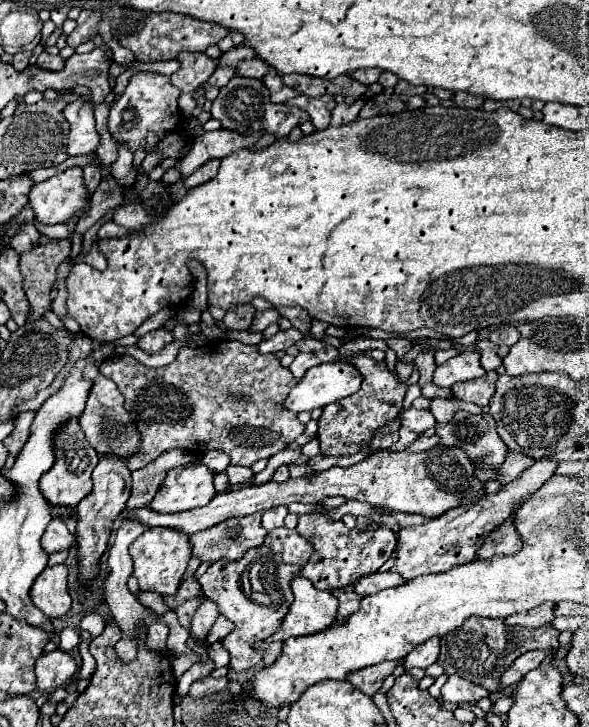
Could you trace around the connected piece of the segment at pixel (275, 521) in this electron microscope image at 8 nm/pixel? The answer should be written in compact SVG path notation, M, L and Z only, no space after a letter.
M270 508L270 510L264 512L264 516L262 516L262 526L264 526L268 532L274 530L274 528L278 528L278 526L284 526L286 514L288 514L286 508Z

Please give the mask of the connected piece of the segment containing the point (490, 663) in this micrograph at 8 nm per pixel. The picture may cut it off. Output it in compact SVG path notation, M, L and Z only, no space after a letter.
M468 618L456 632L450 632L440 642L438 664L446 670L446 674L458 674L464 680L484 686L490 692L500 692L500 676L502 672L524 652L528 650L554 650L558 648L558 630L548 624L534 630L506 626L504 620L492 618Z

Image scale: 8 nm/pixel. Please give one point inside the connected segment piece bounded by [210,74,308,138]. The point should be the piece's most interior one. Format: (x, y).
(244, 105)

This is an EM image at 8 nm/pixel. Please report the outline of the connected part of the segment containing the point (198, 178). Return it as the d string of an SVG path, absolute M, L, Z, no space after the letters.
M208 160L208 164L202 164L196 172L192 172L192 176L184 178L184 186L194 188L194 186L200 186L200 184L212 180L218 172L218 166L220 166L220 160Z

